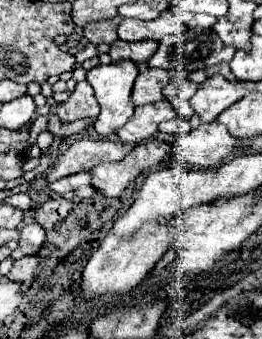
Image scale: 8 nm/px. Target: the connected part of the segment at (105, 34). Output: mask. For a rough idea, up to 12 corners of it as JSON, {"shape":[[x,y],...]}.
{"shape":[[122,16],[114,20],[90,22],[83,36],[92,44],[112,44],[118,40],[116,28]]}

